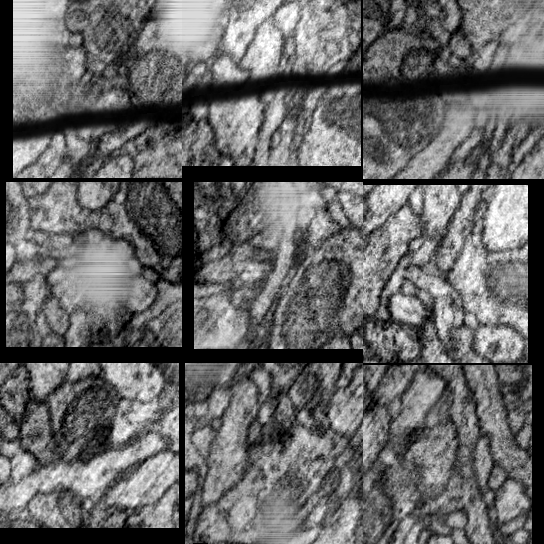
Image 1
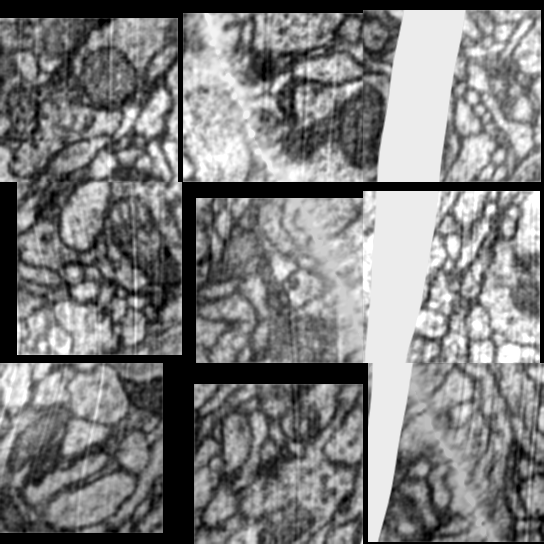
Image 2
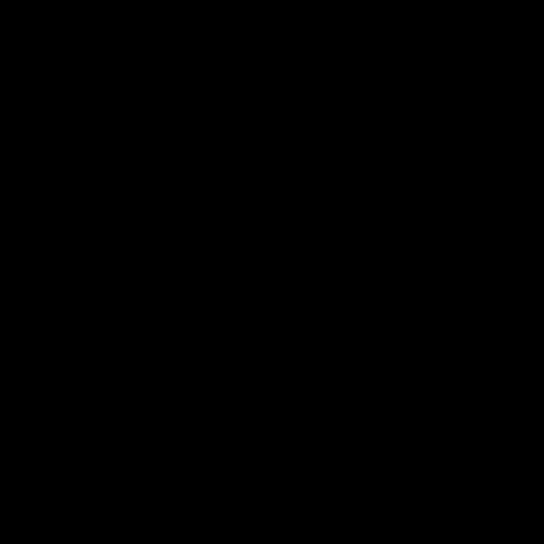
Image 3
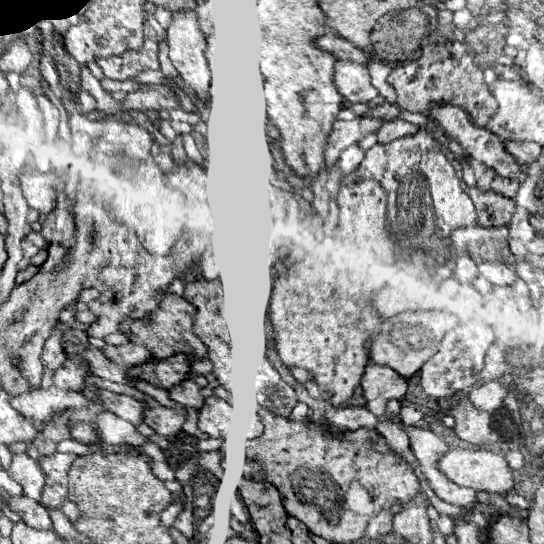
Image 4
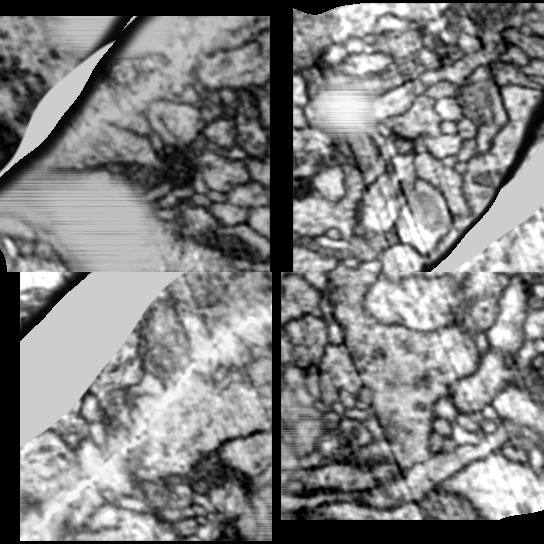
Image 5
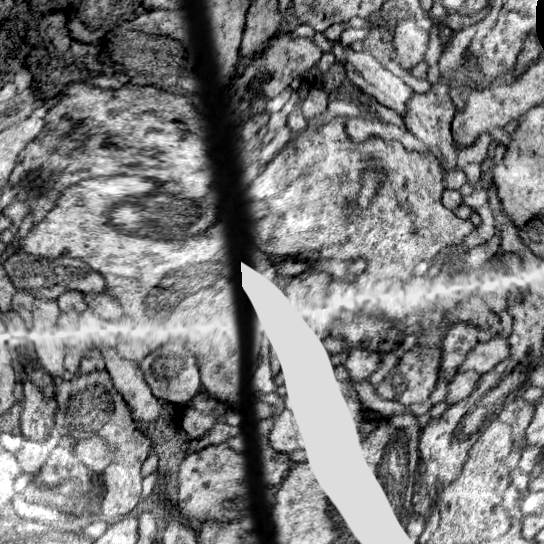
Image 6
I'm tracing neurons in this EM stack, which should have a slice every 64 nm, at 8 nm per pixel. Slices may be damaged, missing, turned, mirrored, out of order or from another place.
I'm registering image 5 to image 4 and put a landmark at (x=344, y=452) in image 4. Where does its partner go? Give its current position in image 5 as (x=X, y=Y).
(x=67, y=62)

